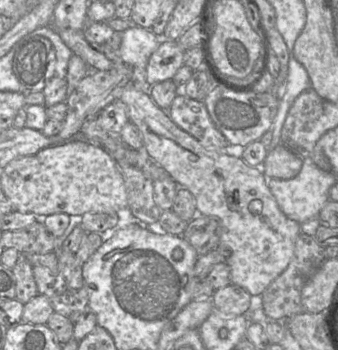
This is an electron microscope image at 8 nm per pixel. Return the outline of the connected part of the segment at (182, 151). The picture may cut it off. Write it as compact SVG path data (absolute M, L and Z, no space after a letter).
M127 87L118 99L125 107L129 122L135 124L143 136L143 151L161 166L180 186L189 190L195 198L197 214L217 218L220 225L219 246L229 251L226 264L230 268L230 281L245 289L250 295L262 295L266 288L289 265L301 224L289 219L278 207L260 167L251 167L243 159L209 151L194 137L179 128L168 112L159 108L145 89Z

